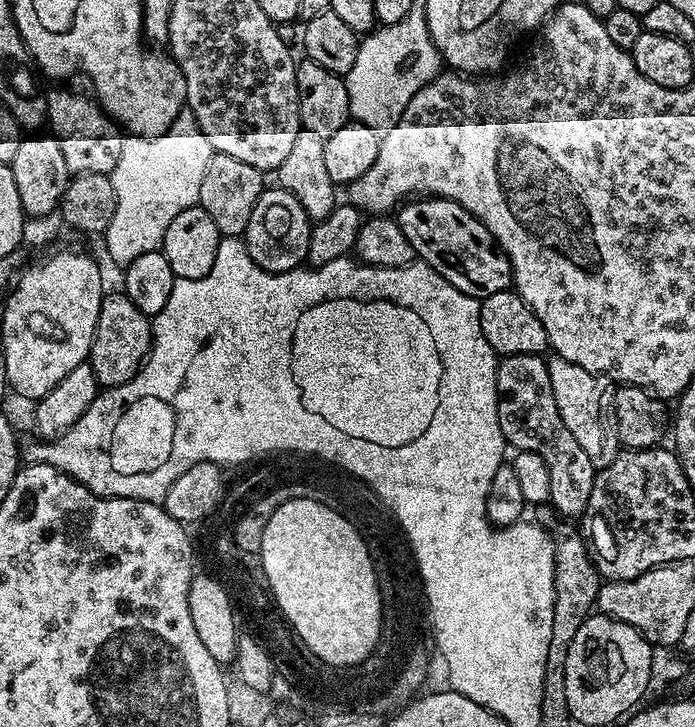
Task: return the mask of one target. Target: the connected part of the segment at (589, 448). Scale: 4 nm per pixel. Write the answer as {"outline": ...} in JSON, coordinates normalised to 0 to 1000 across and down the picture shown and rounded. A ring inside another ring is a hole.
{"outline":[[[799,487],[790,488],[787,498],[791,532],[797,535],[797,553],[803,558],[803,569],[809,569],[809,580],[814,580],[814,591],[826,597],[832,613],[843,619],[849,635],[859,646],[878,641],[889,620],[889,607],[882,572],[882,541],[878,534],[875,536],[876,524]]]}

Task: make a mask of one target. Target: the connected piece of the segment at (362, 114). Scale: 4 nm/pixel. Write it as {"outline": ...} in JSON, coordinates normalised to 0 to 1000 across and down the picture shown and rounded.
{"outline":[[[600,8],[578,30],[542,37],[518,55],[515,80],[501,99],[501,151],[505,164],[542,179],[557,179],[584,151],[590,135],[636,98],[633,70],[619,52],[609,10]]]}

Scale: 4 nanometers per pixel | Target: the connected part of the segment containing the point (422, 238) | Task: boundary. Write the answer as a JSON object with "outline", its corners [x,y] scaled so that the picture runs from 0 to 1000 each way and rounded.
{"outline":[[[635,270],[594,272],[571,285],[567,300],[578,311],[578,322],[596,338],[600,354],[614,363],[647,393],[676,404],[685,413],[696,413],[705,404],[732,400],[737,389],[734,355],[714,334],[714,329],[694,311],[676,289],[659,283],[659,278]]]}

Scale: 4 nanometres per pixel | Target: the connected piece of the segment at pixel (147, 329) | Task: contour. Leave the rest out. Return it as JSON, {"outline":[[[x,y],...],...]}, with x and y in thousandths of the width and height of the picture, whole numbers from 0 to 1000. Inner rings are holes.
{"outline":[[[157,400],[141,426],[141,448],[135,454],[132,479],[127,483],[125,499],[131,501],[145,535],[167,534],[193,520],[201,502],[219,483],[219,442],[177,400]]]}

